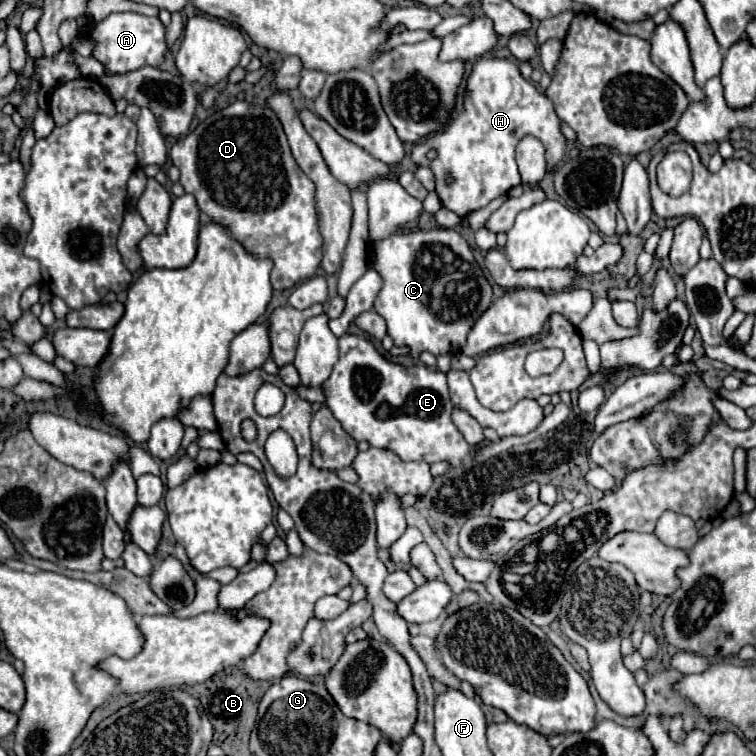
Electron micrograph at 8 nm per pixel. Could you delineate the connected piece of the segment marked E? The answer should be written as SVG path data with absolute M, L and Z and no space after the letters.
M345 334L339 338L339 362L333 366L333 374L323 384L325 404L333 416L341 422L345 432L355 440L365 440L375 448L395 452L401 460L423 460L427 464L449 460L455 468L465 456L469 456L469 444L463 434L451 422L451 398L447 390L447 378L443 372L435 372L425 364L403 366L389 362L371 340L359 334Z

